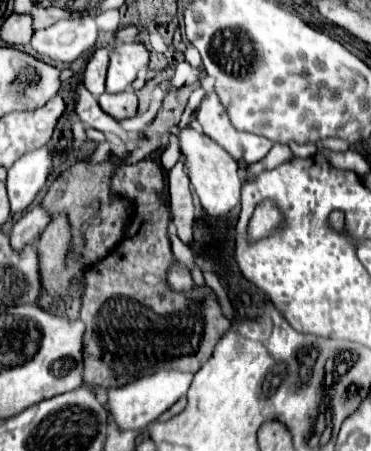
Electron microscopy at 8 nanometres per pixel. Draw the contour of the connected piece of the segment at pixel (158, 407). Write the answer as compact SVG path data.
M158 370L152 376L144 376L126 384L122 388L108 390L108 412L118 430L142 430L150 422L154 422L162 412L166 412L180 396L184 396L190 388L192 374L178 370Z

